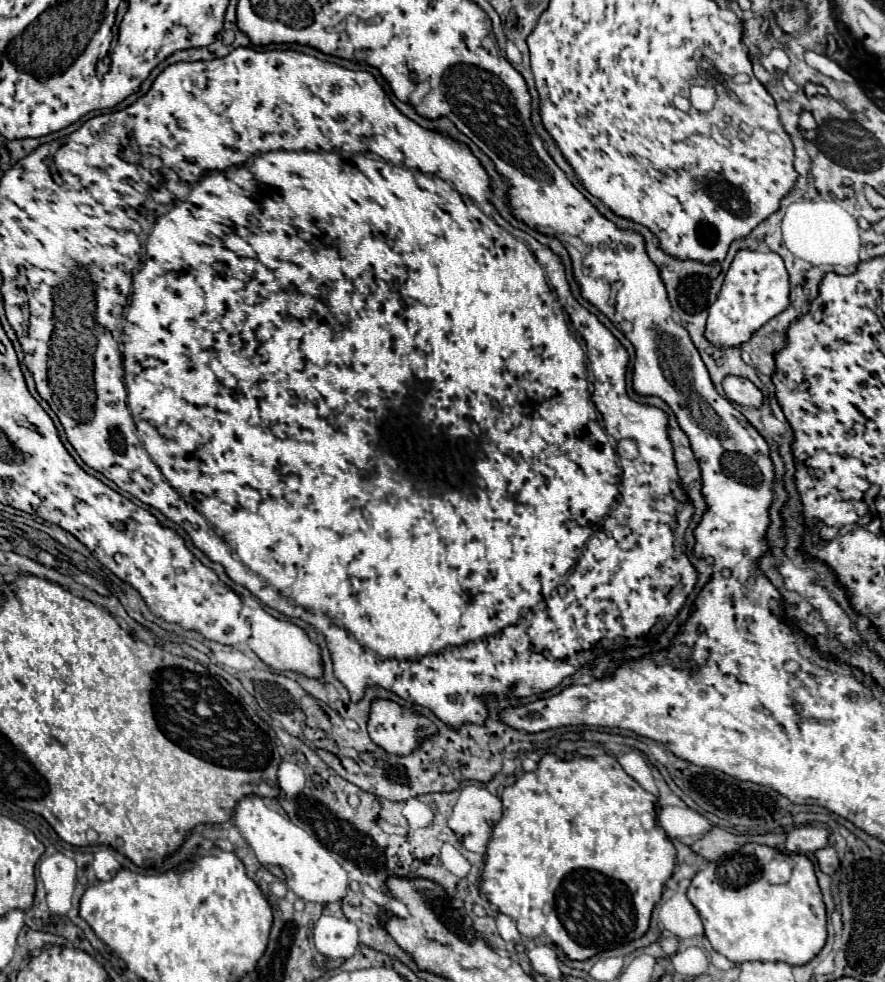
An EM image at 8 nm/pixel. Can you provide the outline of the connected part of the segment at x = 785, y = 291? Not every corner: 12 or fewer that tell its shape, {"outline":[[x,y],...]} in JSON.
{"outline":[[740,250],[708,342],[740,346],[788,306],[776,252]]}

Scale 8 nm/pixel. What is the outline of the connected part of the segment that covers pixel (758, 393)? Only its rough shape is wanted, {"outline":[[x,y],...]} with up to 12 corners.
{"outline":[[740,376],[724,378],[728,400],[760,408],[762,390]]}

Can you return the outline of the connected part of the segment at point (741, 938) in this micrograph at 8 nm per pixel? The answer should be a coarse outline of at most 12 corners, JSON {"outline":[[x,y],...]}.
{"outline":[[744,844],[688,900],[732,964],[802,966],[826,944],[804,854]]}

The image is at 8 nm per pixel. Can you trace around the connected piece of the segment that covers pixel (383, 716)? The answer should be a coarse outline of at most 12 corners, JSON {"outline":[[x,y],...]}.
{"outline":[[376,700],[370,738],[406,756],[436,728],[396,702]]}

